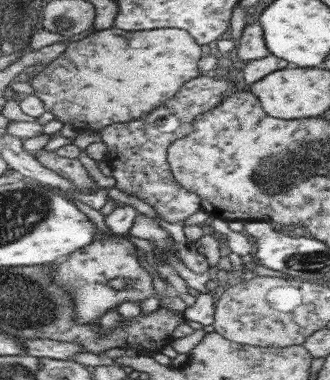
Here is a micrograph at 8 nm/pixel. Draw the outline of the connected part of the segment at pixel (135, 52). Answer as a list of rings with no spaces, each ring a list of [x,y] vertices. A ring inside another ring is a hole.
[[[112,28],[112,30],[104,30],[104,32],[98,32],[98,34],[92,34],[80,42],[72,42],[70,44],[70,50],[60,56],[58,60],[52,62],[48,67],[39,73],[33,80],[32,85],[35,89],[35,94],[44,100],[47,112],[53,113],[56,118],[62,122],[70,122],[76,130],[100,130],[103,131],[106,127],[116,124],[116,122],[132,122],[132,120],[140,120],[140,118],[146,119],[146,114],[151,114],[152,110],[156,106],[160,106],[162,102],[170,100],[180,88],[183,88],[184,84],[190,80],[198,79],[200,76],[208,76],[206,72],[201,74],[201,70],[198,69],[198,60],[202,58],[202,52],[200,52],[200,44],[194,41],[194,37],[190,36],[188,31],[180,28],[160,28],[160,30],[154,30],[154,32],[126,32],[126,30],[118,30],[118,28]]]

